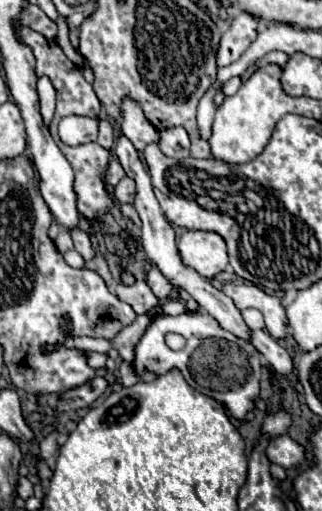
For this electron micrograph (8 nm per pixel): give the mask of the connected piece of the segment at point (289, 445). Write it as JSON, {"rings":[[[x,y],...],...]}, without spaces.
{"rings":[[[275,436],[275,438],[271,438],[267,448],[265,448],[265,454],[267,454],[269,462],[279,464],[283,468],[297,466],[303,460],[303,456],[305,456],[303,448],[297,442],[293,442],[289,436]]]}

